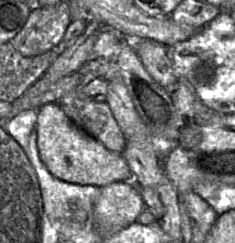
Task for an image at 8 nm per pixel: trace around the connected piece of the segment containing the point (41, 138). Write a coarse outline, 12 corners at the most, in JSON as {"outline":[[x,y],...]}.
{"outline":[[57,103],[38,109],[41,160],[63,181],[102,187],[132,177],[123,154]]}

